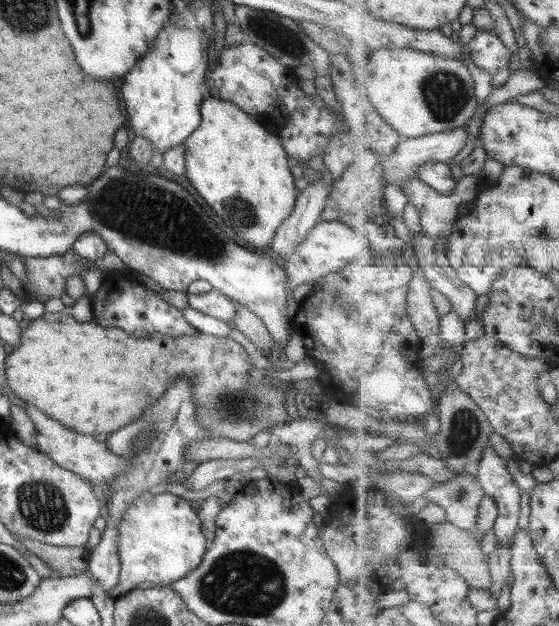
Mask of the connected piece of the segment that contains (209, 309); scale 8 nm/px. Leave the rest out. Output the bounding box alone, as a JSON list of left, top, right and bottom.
[188,291,236,323]

